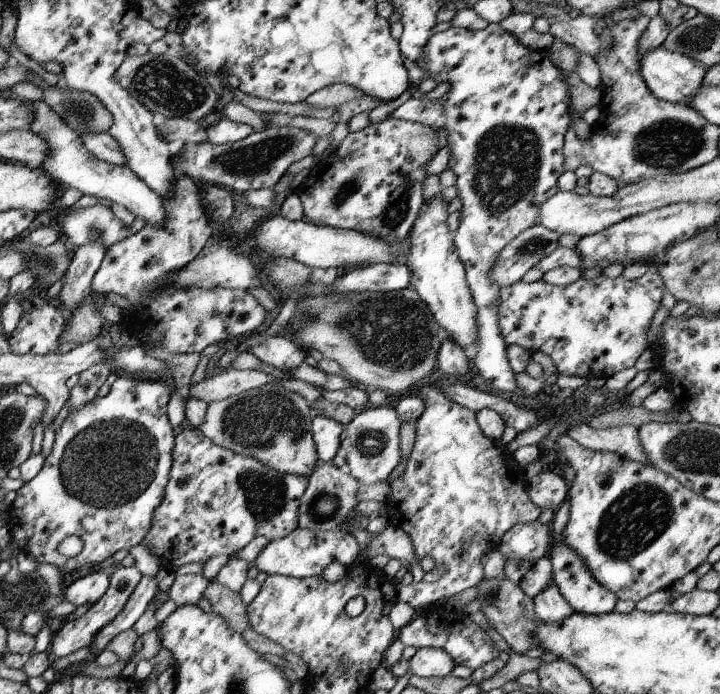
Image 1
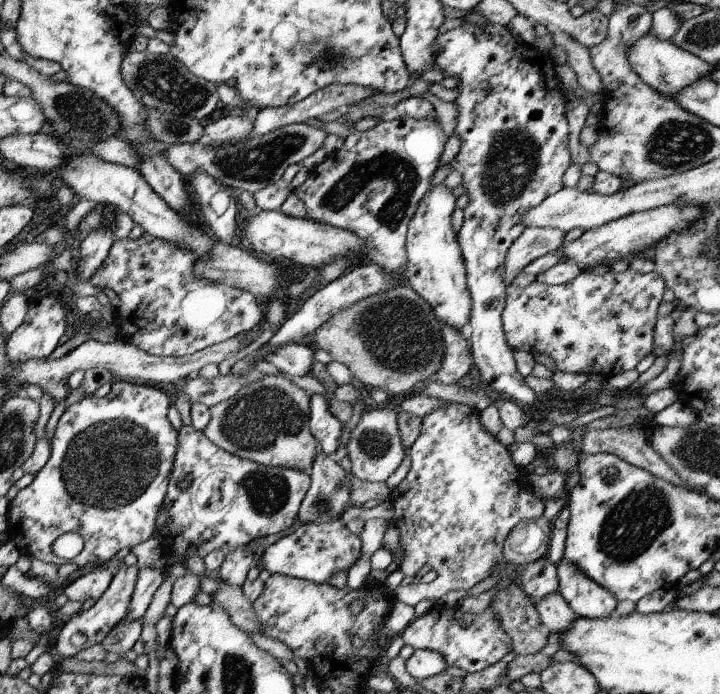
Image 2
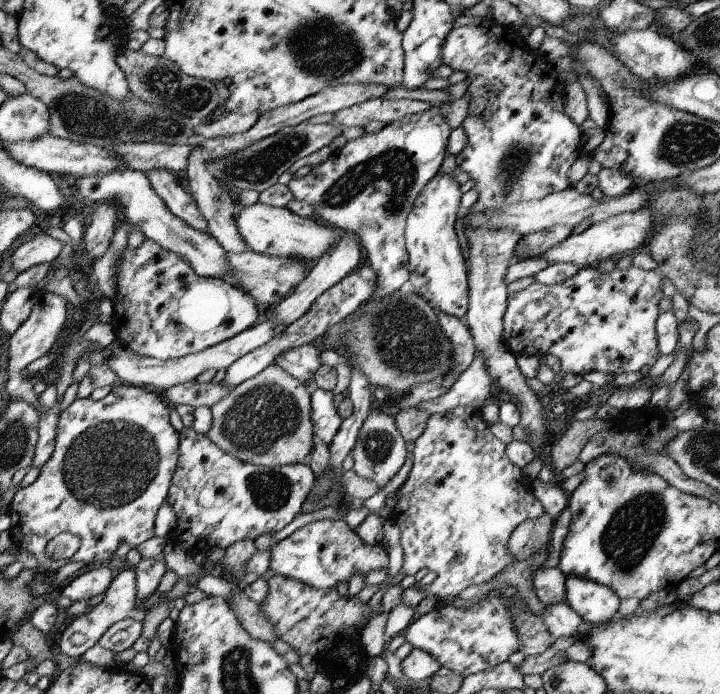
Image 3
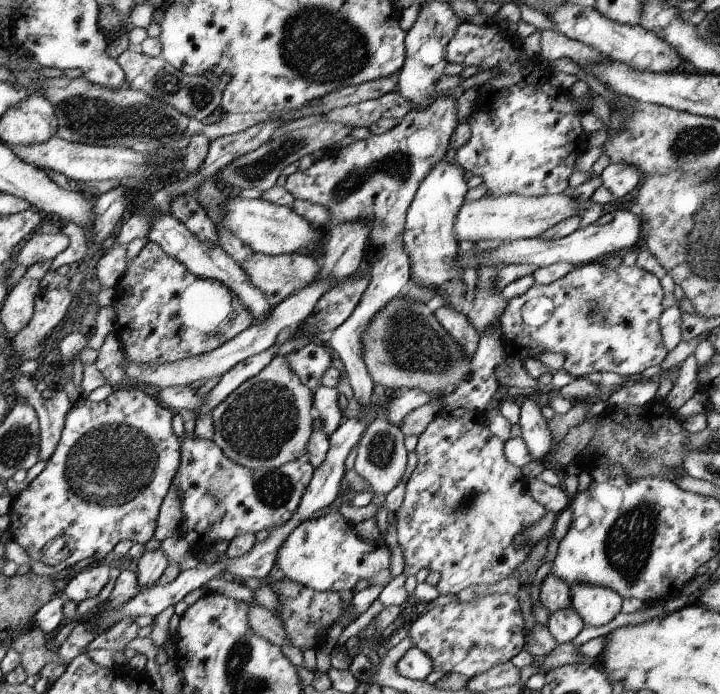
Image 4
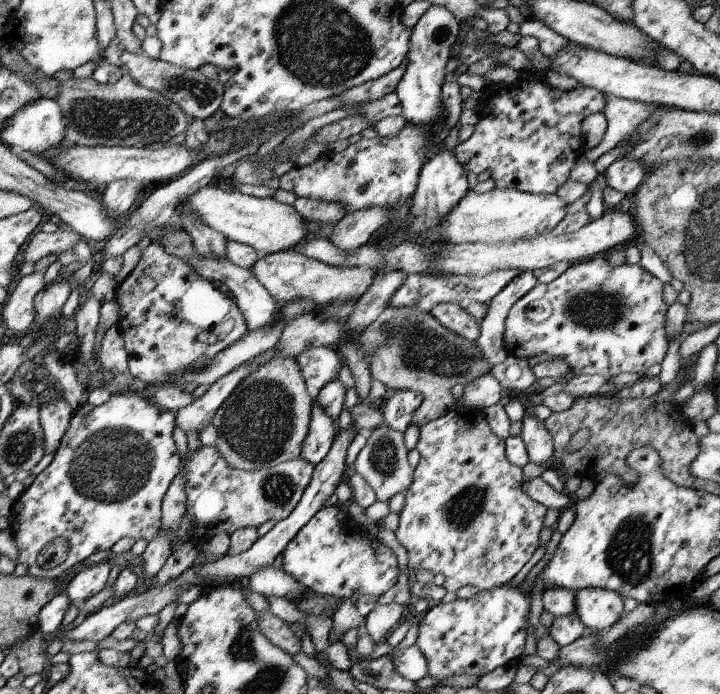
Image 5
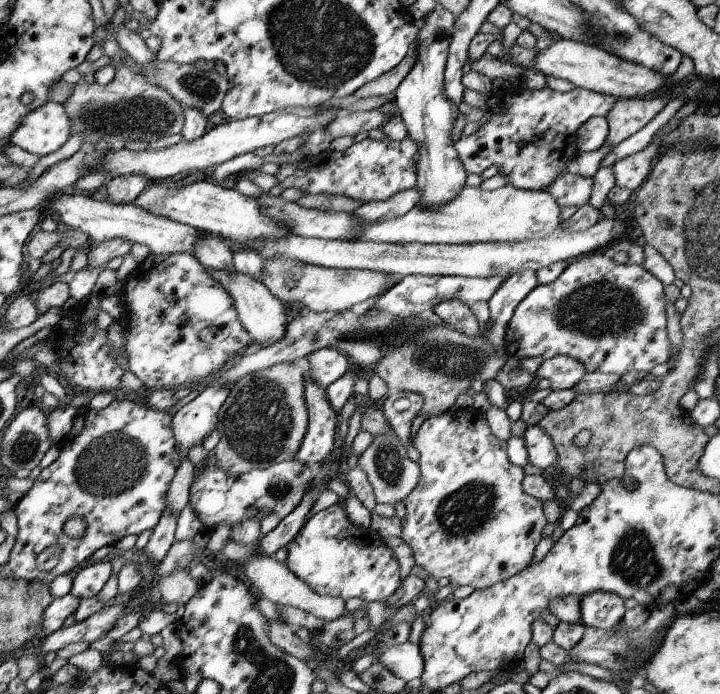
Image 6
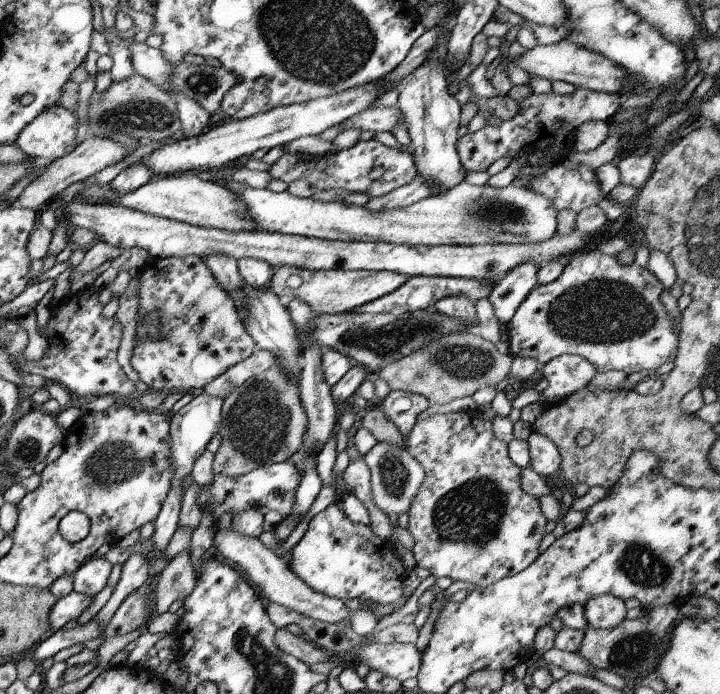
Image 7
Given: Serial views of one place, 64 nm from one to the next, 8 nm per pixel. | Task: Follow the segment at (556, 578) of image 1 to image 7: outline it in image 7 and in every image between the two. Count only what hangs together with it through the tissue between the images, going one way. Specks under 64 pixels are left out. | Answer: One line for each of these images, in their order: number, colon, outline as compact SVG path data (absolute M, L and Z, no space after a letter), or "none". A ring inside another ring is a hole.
2: M559 562L557 566L559 576L559 596L571 608L577 618L587 620L601 620L615 614L617 600L599 584L585 578L579 570L575 570L567 562Z
3: M571 576L565 580L565 598L567 606L581 618L585 626L607 624L619 614L621 600L611 588L581 578Z
4: M577 584L571 586L571 604L585 628L601 628L615 620L615 616L621 612L623 600L609 588Z
5: M587 588L575 594L575 608L577 616L583 626L591 630L607 632L615 622L619 622L623 614L623 598L617 592L601 590L601 588Z
6: M593 592L581 598L581 624L585 628L609 630L623 620L623 598L611 592Z
7: M597 596L591 598L585 606L585 620L589 628L611 630L625 620L625 602L615 596Z

